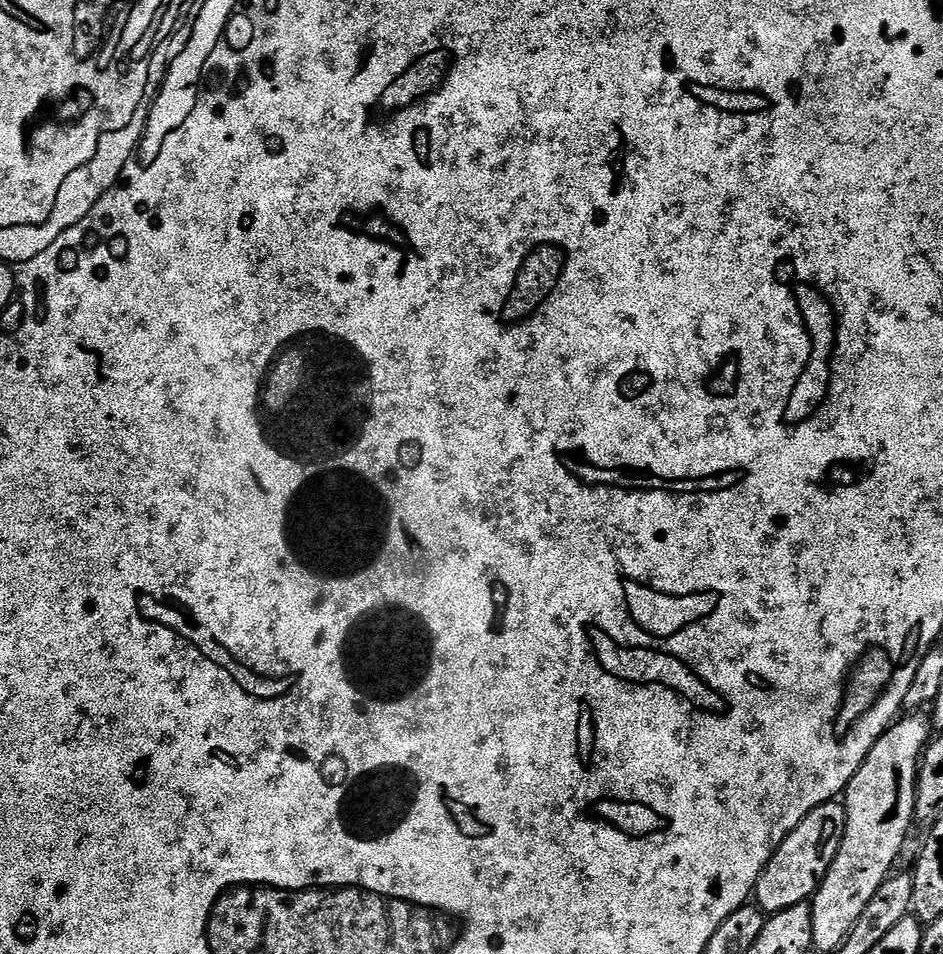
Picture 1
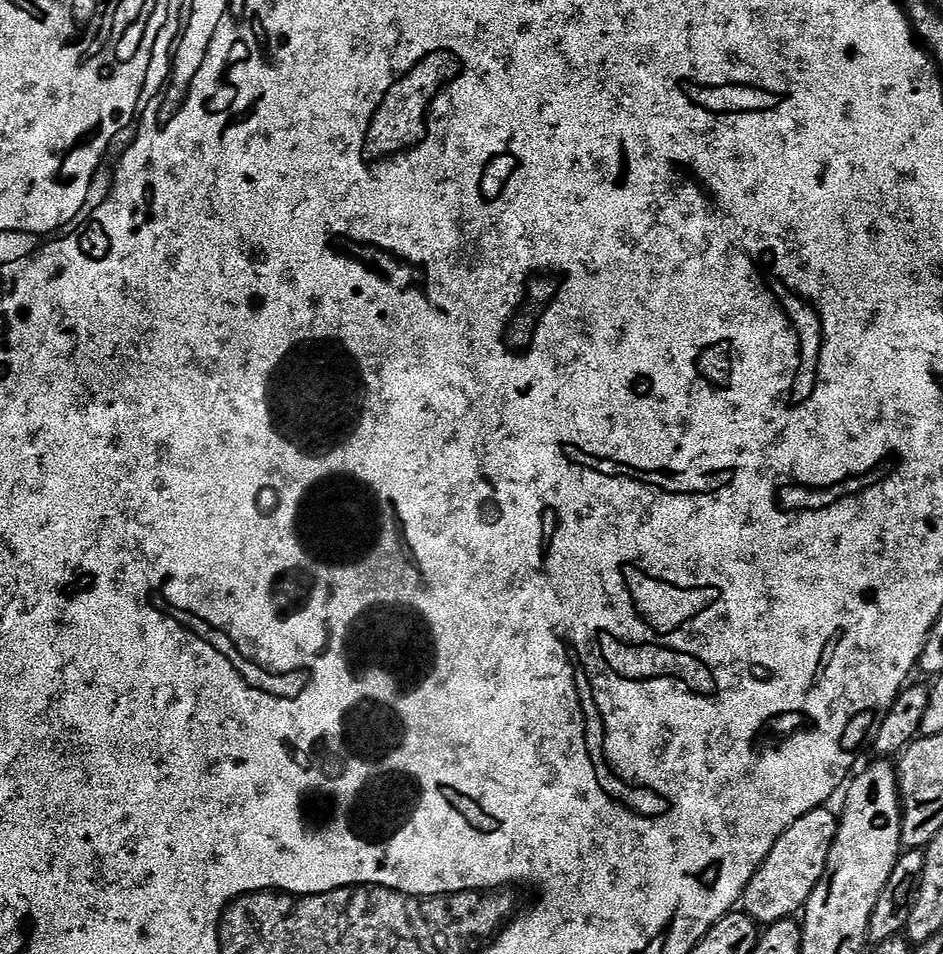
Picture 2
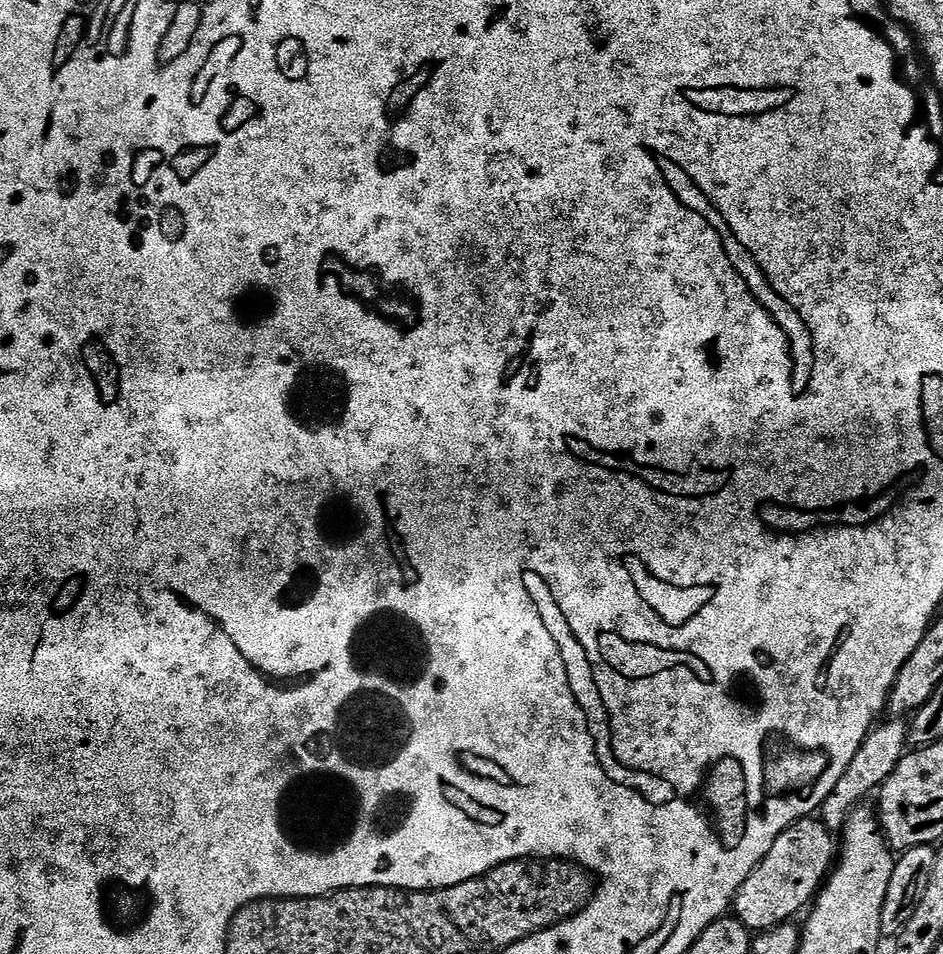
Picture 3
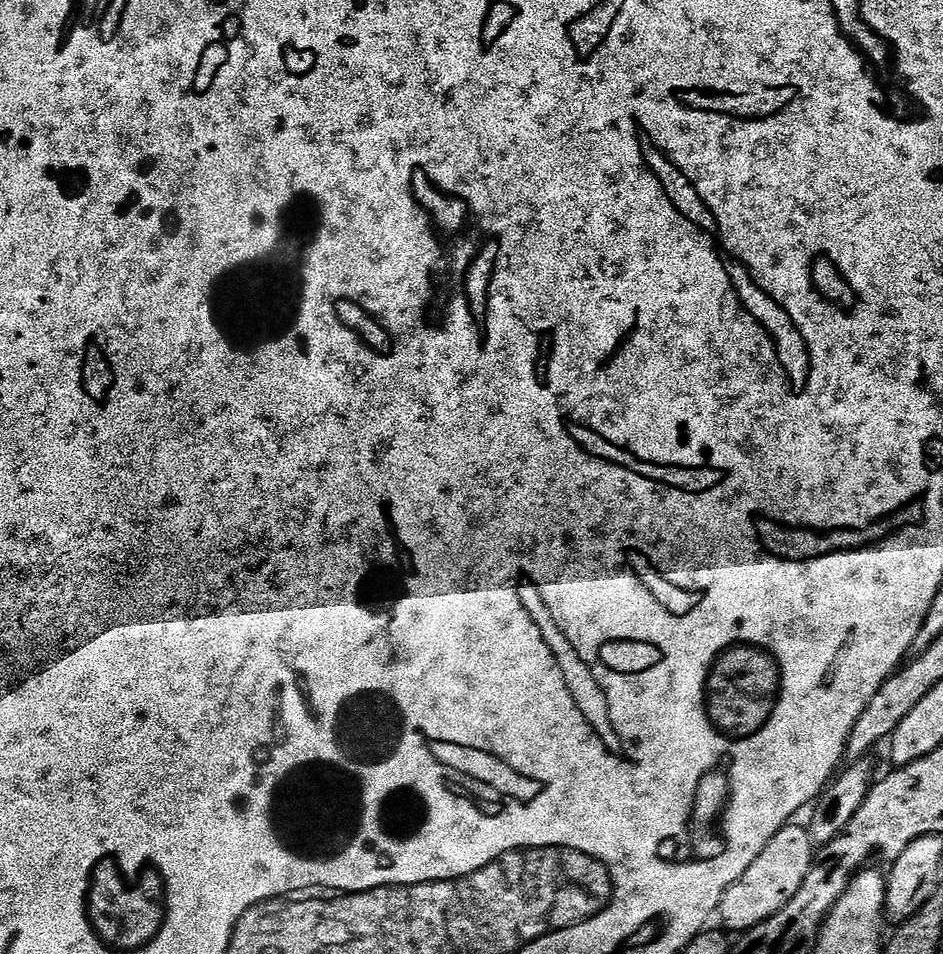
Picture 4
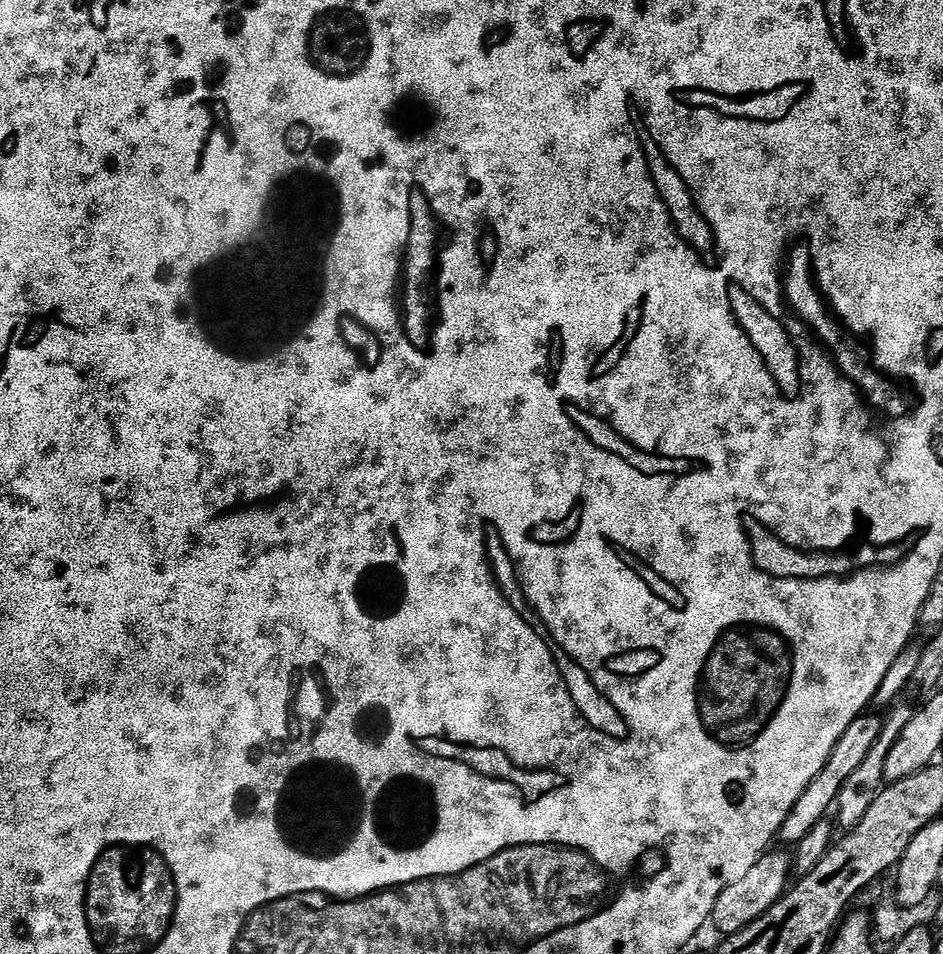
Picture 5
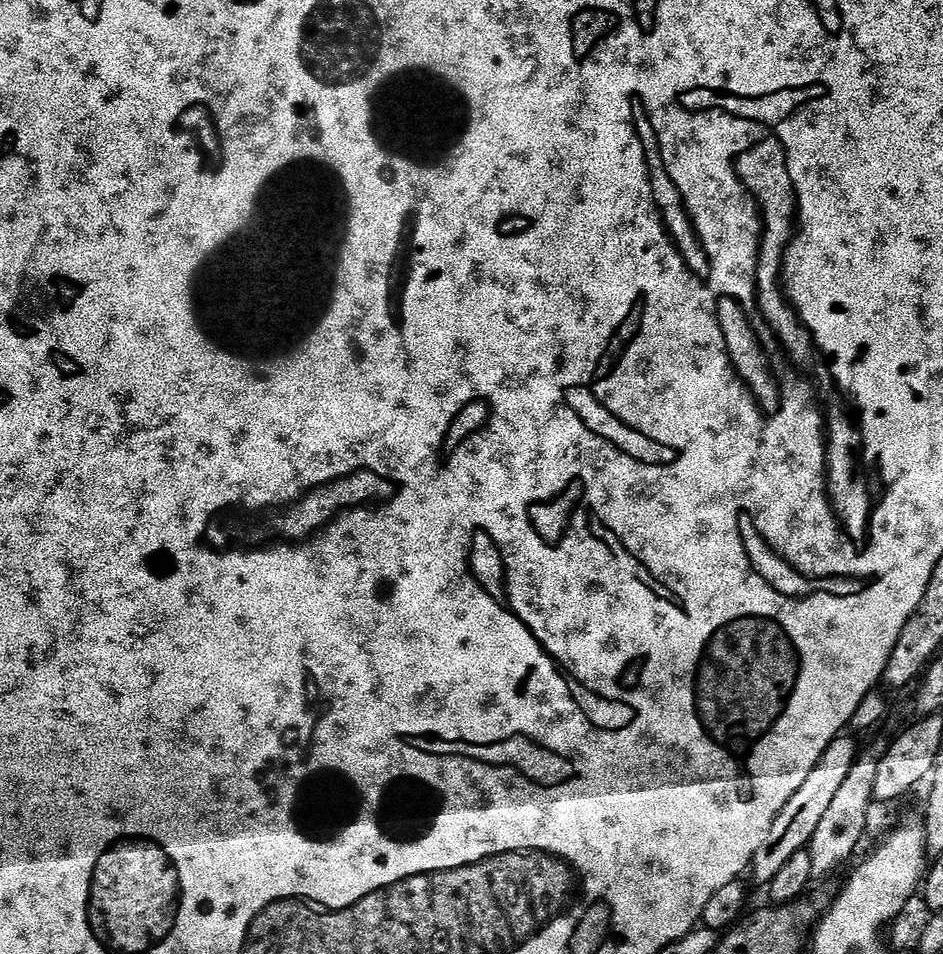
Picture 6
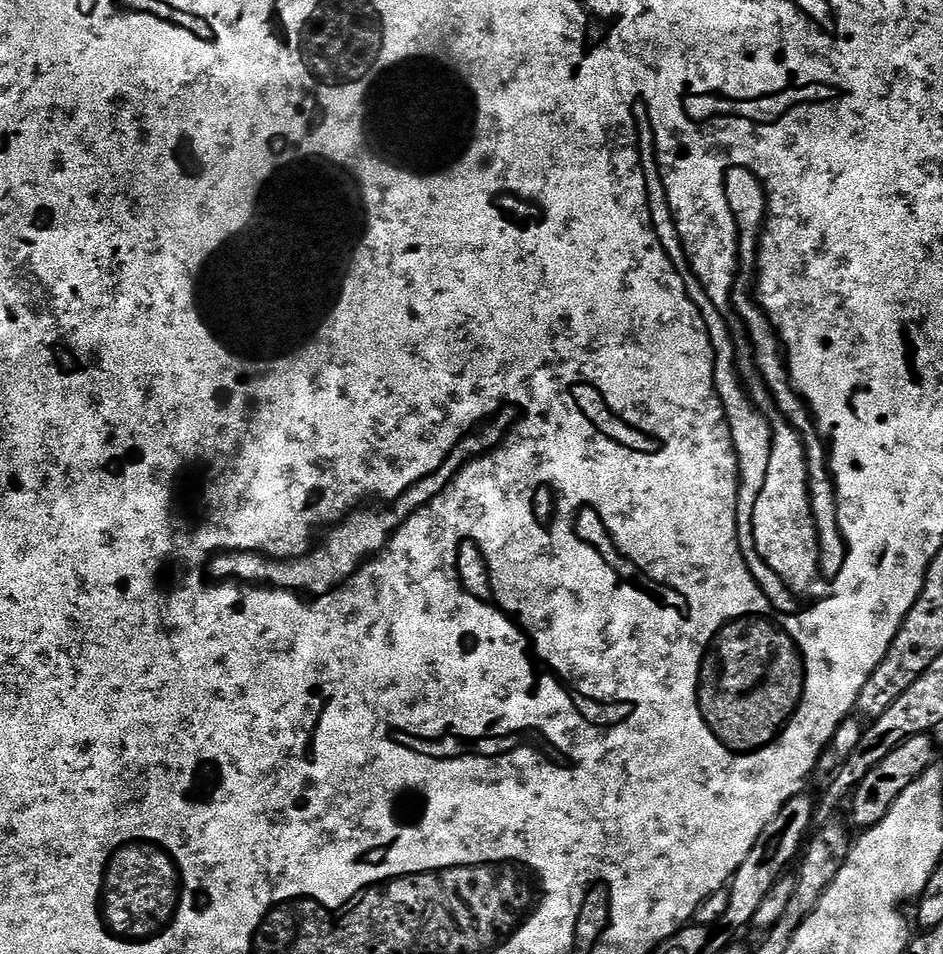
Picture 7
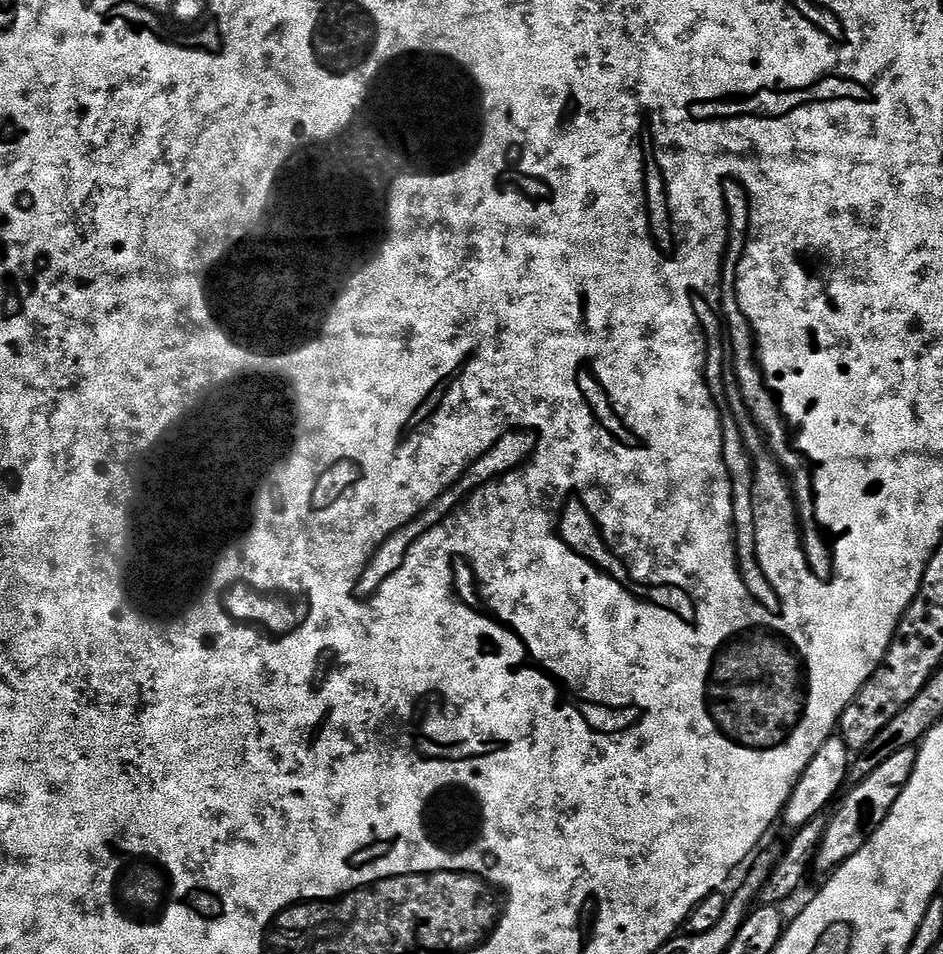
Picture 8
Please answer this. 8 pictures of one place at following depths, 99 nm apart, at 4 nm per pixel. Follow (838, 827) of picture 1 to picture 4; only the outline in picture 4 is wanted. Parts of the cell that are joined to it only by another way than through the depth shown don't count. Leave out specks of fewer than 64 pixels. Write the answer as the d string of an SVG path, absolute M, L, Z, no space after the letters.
M790 822L778 830L778 834L766 842L766 850L762 850L762 854L750 862L746 874L742 874L742 878L738 878L738 882L726 890L718 913L719 919L724 919L723 927L729 933L743 934L766 922L766 918L774 918L774 914L778 914L778 910L782 910L782 906L786 906L786 902L790 902L790 898L802 890L802 882L806 882L806 876L816 863L817 851L807 827L799 828L796 822Z

